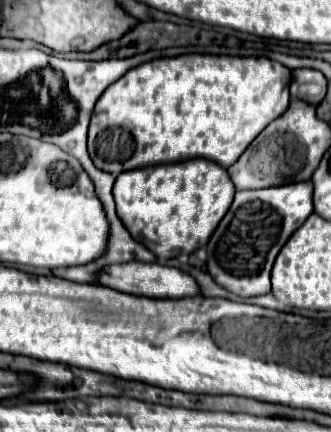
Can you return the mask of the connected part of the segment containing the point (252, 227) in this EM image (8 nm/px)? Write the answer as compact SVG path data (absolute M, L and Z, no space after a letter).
M297 182L297 184L275 186L275 188L265 188L265 190L237 192L229 212L223 216L223 220L219 222L217 230L213 232L207 244L207 272L219 286L223 286L225 290L241 298L269 294L271 292L269 276L271 276L271 268L279 250L289 240L289 236L309 218L311 212L313 212L313 184L311 182Z

